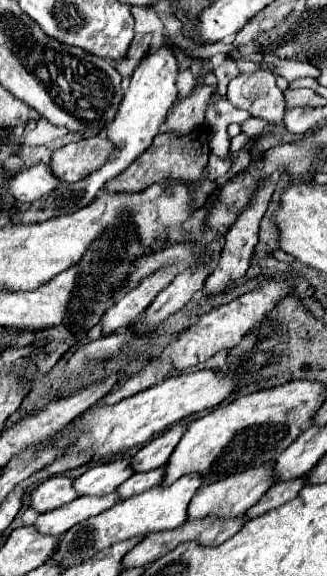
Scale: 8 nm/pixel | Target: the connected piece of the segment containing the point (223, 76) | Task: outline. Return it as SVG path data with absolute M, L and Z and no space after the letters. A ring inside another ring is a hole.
M227 56L227 58L225 58L213 72L215 72L215 76L217 76L217 92L219 92L221 96L225 96L229 80L233 80L233 76L239 74L239 68L237 68L235 58Z

